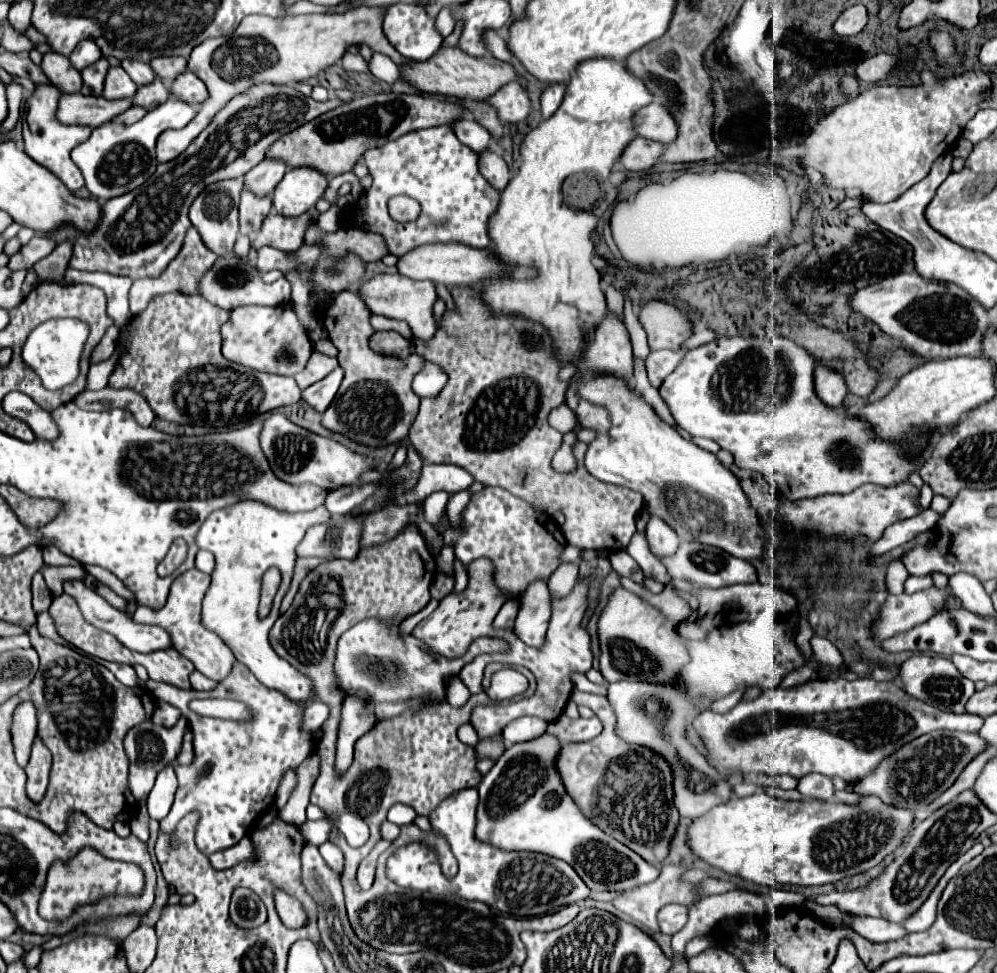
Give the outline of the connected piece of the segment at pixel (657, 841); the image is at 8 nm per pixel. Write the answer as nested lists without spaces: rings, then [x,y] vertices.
[[[575,690],[571,698],[601,714],[603,734],[591,742],[563,746],[557,768],[567,792],[593,824],[659,868],[669,856],[671,840],[681,818],[673,804],[673,770],[669,770],[669,762],[661,754],[651,752],[651,748],[629,744],[617,736],[617,718],[605,696]]]

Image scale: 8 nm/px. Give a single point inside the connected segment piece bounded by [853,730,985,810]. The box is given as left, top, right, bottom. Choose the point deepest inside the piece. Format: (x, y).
(922, 770)

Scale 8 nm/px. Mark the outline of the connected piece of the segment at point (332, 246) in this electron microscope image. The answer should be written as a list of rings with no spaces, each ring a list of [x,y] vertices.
[[[311,224],[307,230],[307,244],[319,244],[323,242],[327,246],[325,254],[335,254],[339,256],[339,252],[355,252],[359,254],[365,262],[373,262],[373,260],[381,260],[383,256],[387,256],[387,244],[379,234],[373,232],[363,232],[359,228],[339,228],[333,234],[321,234],[317,230],[317,224]]]

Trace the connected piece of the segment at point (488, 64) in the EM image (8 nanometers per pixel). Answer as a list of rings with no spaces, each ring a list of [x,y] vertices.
[[[459,46],[455,48],[441,48],[431,60],[415,62],[411,68],[401,68],[403,78],[411,82],[415,88],[431,94],[445,94],[465,100],[487,100],[491,98],[503,84],[519,82],[521,76],[527,76],[525,70],[517,70],[515,66],[501,62],[493,56],[489,58],[473,58],[465,54]]]

